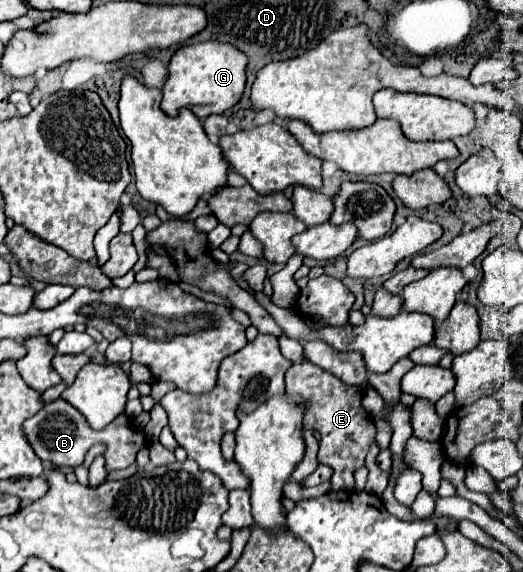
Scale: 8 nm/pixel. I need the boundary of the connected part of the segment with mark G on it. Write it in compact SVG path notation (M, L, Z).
M206 41L200 45L182 47L170 59L168 79L162 87L160 109L166 115L176 117L182 107L190 107L200 121L214 113L222 115L242 99L244 83L244 53L236 53L232 45L216 45L216 41Z

